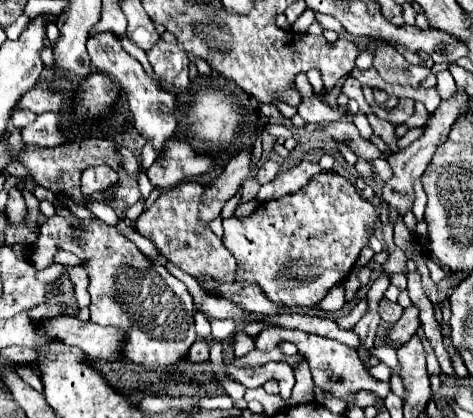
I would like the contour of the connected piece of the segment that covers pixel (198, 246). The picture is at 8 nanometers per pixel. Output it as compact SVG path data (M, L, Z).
M182 182L174 188L162 190L152 208L136 220L136 230L156 246L160 256L168 258L174 266L200 282L204 276L212 276L216 282L234 282L234 256L224 248L220 238L214 238L210 228L202 228L202 224L198 224L198 200L202 198L202 188L202 184Z

